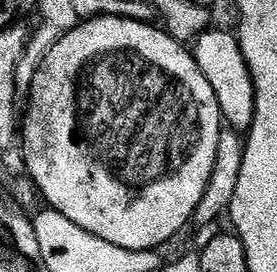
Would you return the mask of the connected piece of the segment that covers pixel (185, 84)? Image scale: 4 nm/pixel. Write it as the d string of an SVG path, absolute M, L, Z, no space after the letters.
M101 16L78 23L76 28L72 28L67 35L59 38L51 46L50 52L35 74L27 99L29 99L29 109L26 112L24 109L23 112L24 171L33 179L32 187L39 196L41 191L42 198L46 200L44 203L50 209L69 218L87 234L131 251L160 249L162 247L160 244L167 243L176 232L184 230L185 223L188 225L192 221L213 173L223 121L219 102L215 98L215 90L211 90L211 82L207 82L203 70L199 70L192 51L182 41L170 36L164 27L119 16Z

